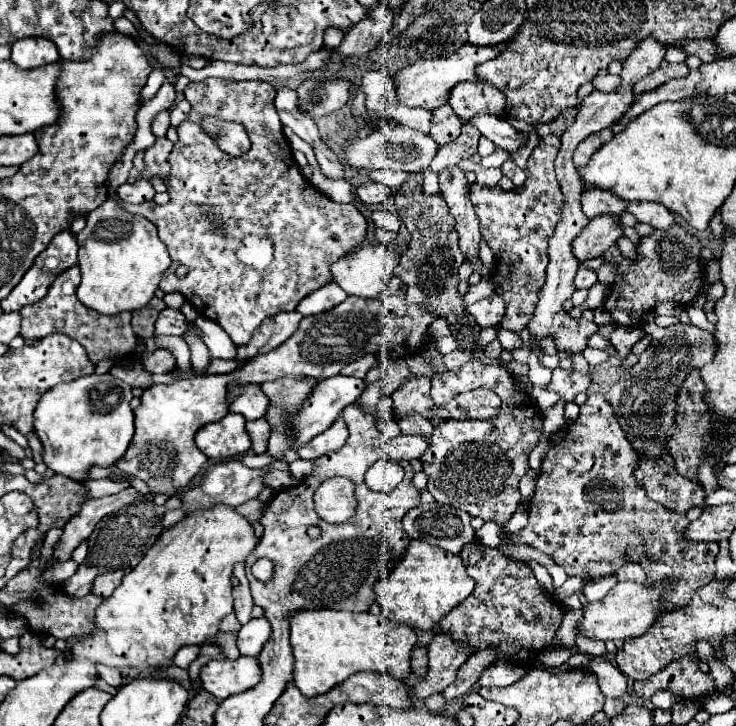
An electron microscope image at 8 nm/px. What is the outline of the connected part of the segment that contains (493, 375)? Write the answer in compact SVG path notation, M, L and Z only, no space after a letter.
M472 360L458 370L436 374L432 378L430 396L434 402L448 402L460 392L474 388L494 390L502 398L500 414L488 422L444 420L436 426L430 448L420 458L428 476L426 490L440 504L454 506L504 528L520 504L520 494L516 494L518 482L530 468L528 454L542 434L542 416L529 394L514 386L514 378L504 366L490 366L480 360Z

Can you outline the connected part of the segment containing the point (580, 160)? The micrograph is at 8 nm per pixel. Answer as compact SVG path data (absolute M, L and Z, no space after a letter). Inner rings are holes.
M606 128L606 130L602 130L602 132L590 134L586 140L582 140L582 142L578 144L578 148L576 148L576 152L574 152L574 164L576 164L576 166L584 166L584 164L590 160L590 156L592 156L602 144L606 144L612 136L614 136L612 128Z

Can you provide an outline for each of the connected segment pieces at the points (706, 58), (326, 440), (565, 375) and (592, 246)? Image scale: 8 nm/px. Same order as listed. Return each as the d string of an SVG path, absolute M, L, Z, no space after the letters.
M698 40L698 42L680 42L680 48L686 50L686 54L698 56L702 62L712 62L714 56L714 40Z
M338 418L328 430L324 430L316 438L312 438L308 444L304 444L298 454L302 458L320 458L324 454L330 454L330 452L336 452L338 448L342 448L346 438L348 438L346 424L342 422L342 418Z
M556 368L552 372L552 382L546 386L546 390L550 392L556 392L562 400L574 400L574 396L578 392L586 392L590 386L590 378L588 376L582 376L578 372L568 372L568 370L562 370L562 368Z
M600 214L598 218L592 218L582 234L574 240L574 256L578 258L578 262L602 256L622 236L624 232L620 216Z

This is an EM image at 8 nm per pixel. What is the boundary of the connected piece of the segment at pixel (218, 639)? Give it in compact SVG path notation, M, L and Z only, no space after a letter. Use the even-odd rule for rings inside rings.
M218 632L214 638L208 640L208 644L218 644L226 658L238 658L240 652L238 652L236 640L238 640L236 632Z

